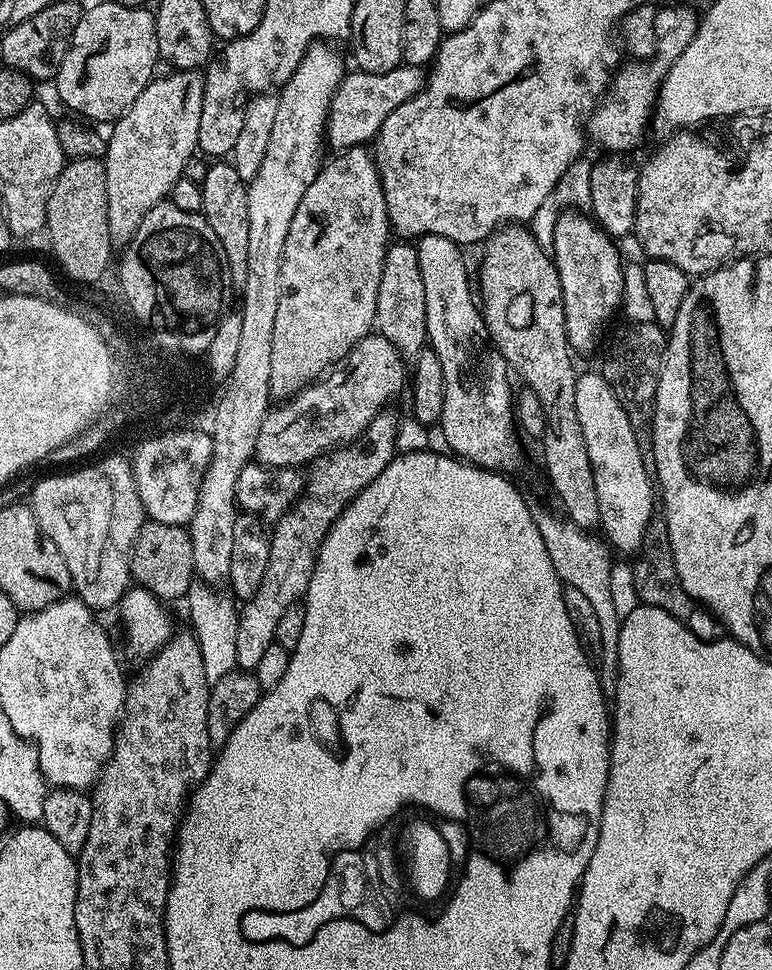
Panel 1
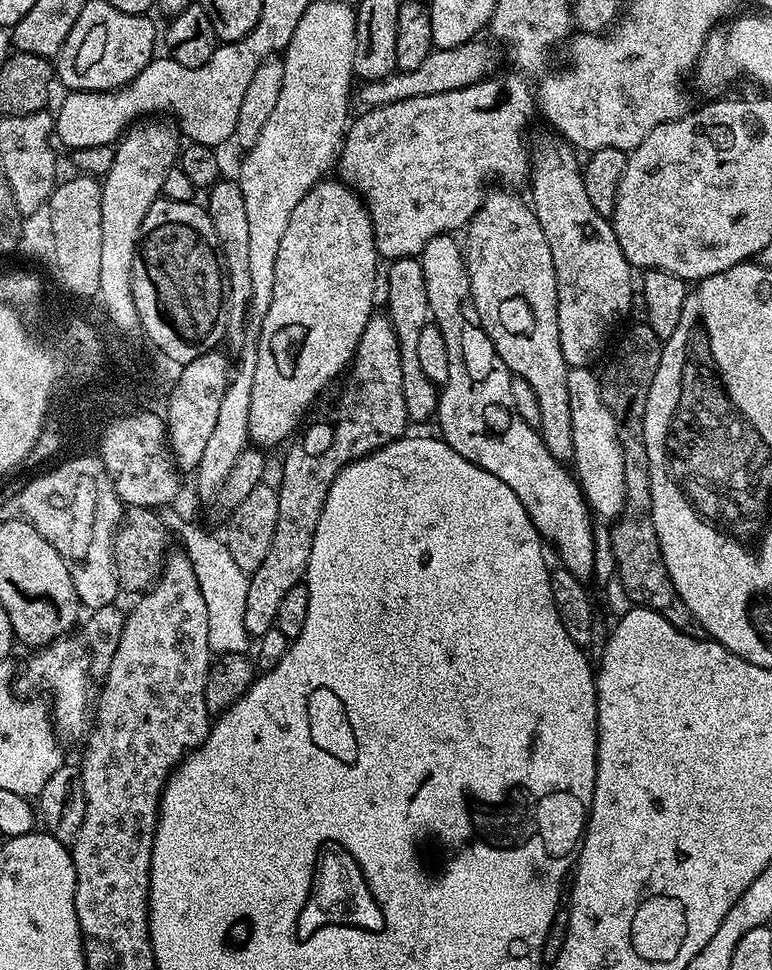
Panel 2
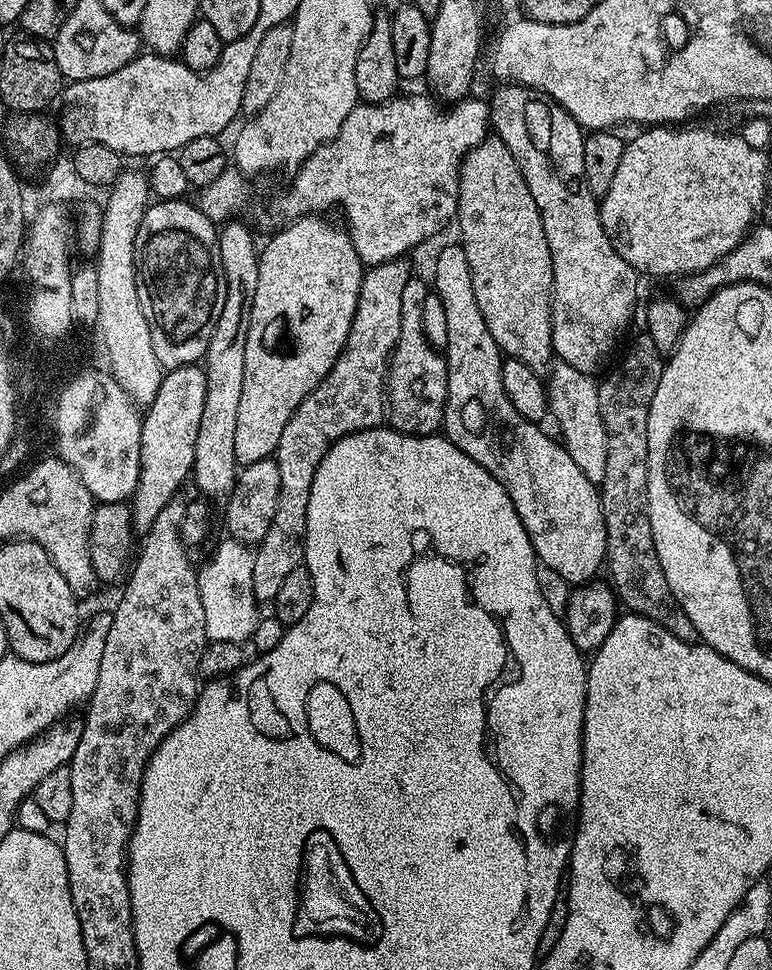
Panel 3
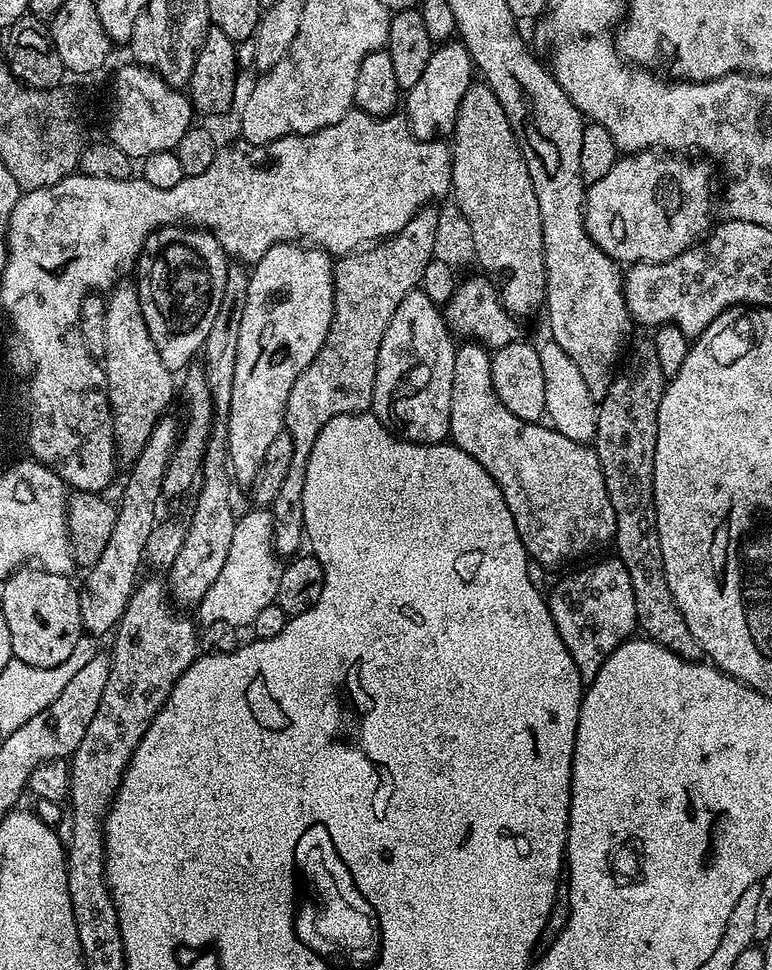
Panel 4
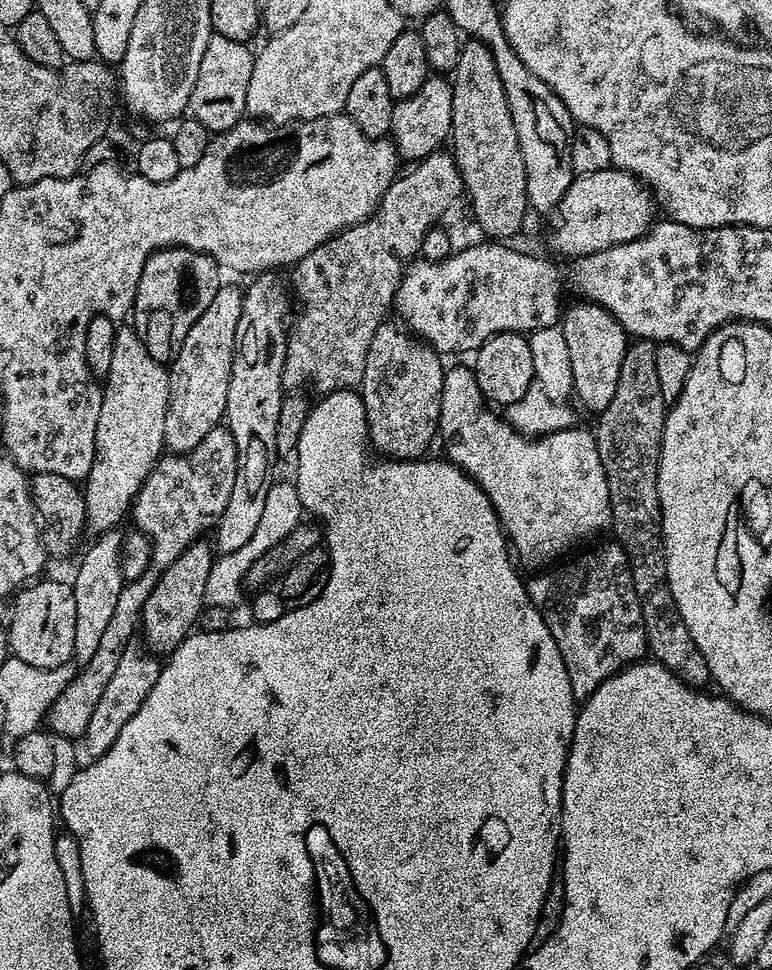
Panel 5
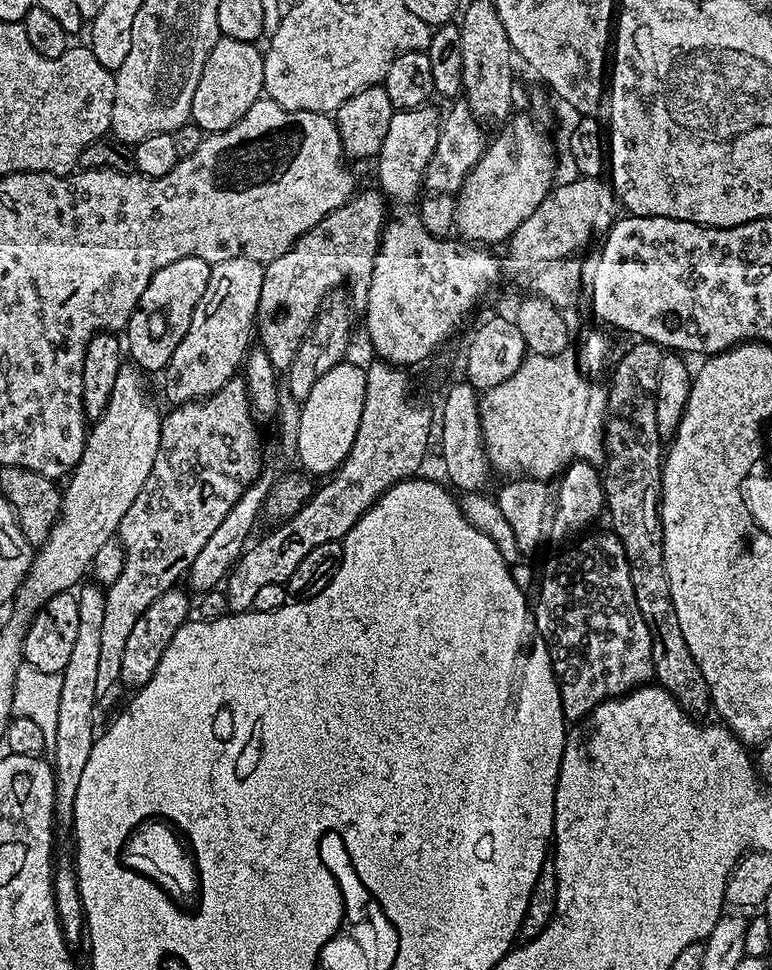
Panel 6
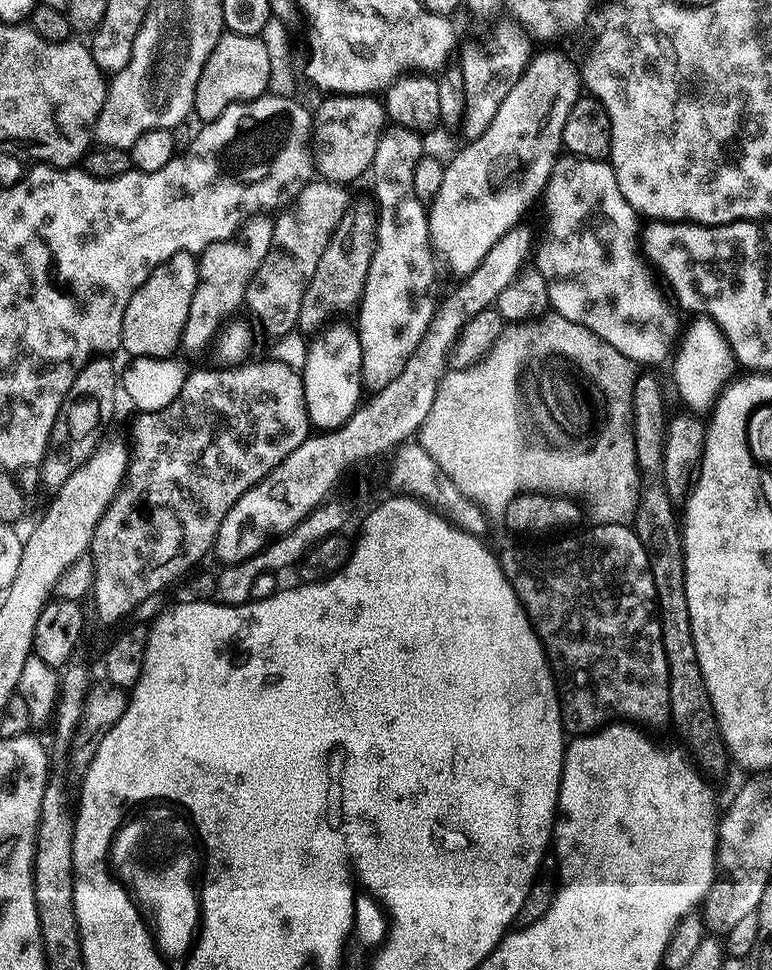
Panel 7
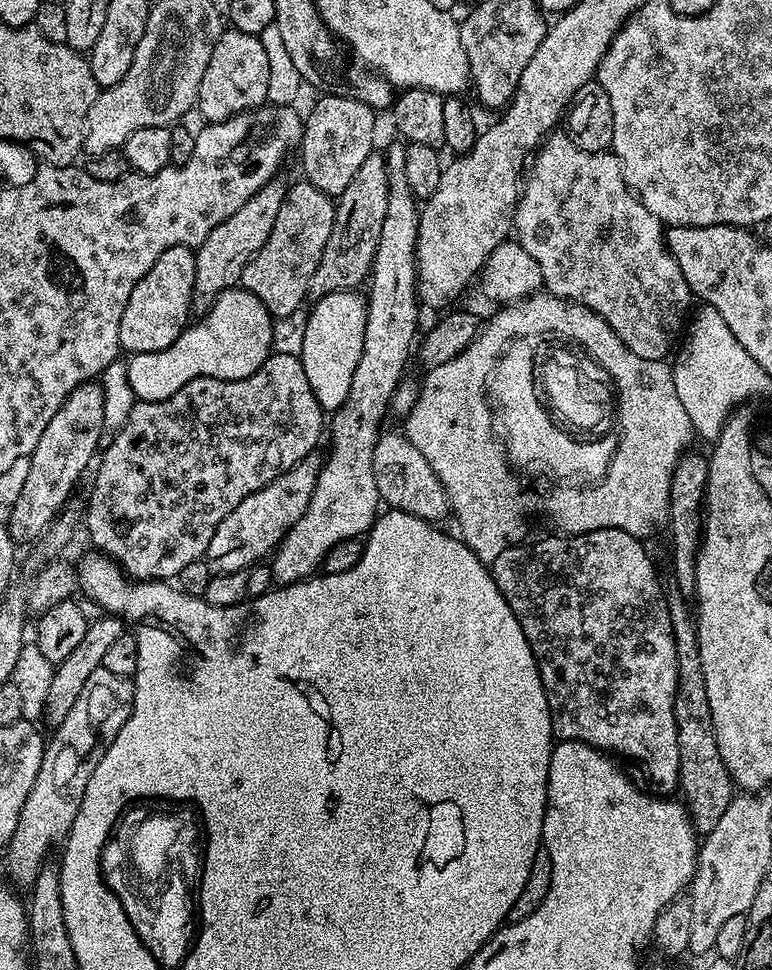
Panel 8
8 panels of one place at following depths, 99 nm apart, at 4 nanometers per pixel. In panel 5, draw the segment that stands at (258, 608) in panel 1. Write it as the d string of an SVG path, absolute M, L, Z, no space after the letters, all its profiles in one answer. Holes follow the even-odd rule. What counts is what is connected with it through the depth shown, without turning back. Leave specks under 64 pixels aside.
M437 150L431 152L423 160L419 161L408 173L401 175L395 182L386 190L386 194L380 200L380 204L376 207L376 211L372 215L365 218L360 224L355 224L349 228L344 228L335 236L329 238L326 242L322 242L322 246L318 246L314 250L310 250L310 254L306 254L306 258L302 258L291 269L292 280L290 279L291 287L294 289L294 296L300 299L300 304L304 309L300 312L300 317L295 317L294 323L291 325L288 333L288 353L286 354L286 362L284 363L284 373L282 374L282 382L285 389L300 390L305 386L304 383L309 380L314 387L317 388L317 393L327 394L329 392L337 392L340 388L355 389L362 382L362 374L366 374L366 353L370 351L370 341L374 338L374 330L378 330L380 324L385 323L389 319L390 313L394 308L396 299L396 291L400 285L400 280L404 276L406 265L417 259L421 255L420 247L426 234L433 226L441 223L441 216L446 210L450 202L454 202L462 196L464 192L464 183L462 182L462 174L456 165L456 159L452 157L451 151Z

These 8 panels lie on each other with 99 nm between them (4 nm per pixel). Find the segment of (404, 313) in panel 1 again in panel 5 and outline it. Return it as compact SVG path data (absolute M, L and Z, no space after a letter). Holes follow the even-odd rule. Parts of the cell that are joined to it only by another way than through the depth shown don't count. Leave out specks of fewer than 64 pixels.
M385 322L374 330L374 338L370 341L370 351L366 353L366 374L362 374L362 382L358 391L366 406L368 419L368 438L373 449L380 451L384 458L398 460L419 460L437 439L440 430L440 411L442 410L442 382L446 364L443 364L441 353L431 348L419 336L412 335L407 327L399 323Z

